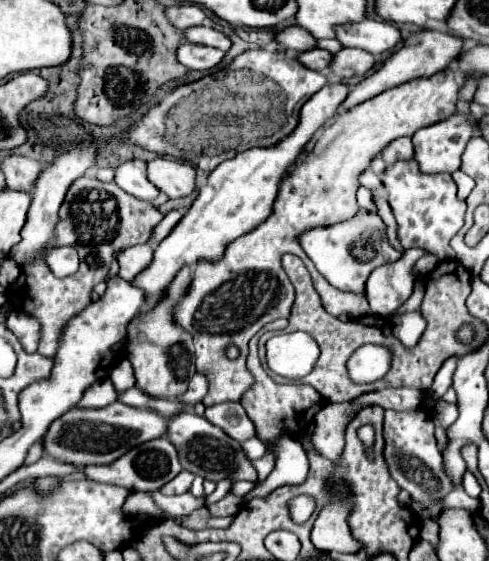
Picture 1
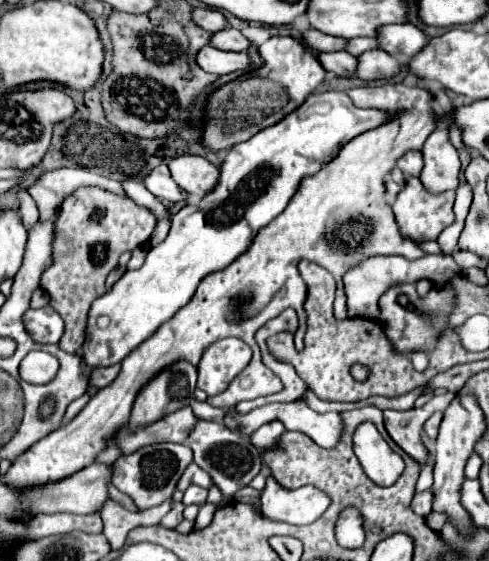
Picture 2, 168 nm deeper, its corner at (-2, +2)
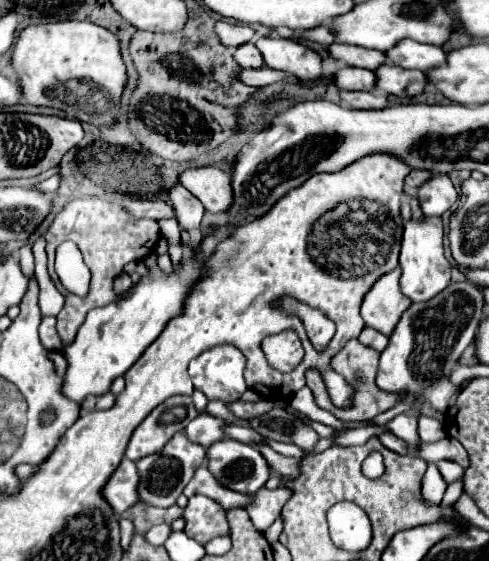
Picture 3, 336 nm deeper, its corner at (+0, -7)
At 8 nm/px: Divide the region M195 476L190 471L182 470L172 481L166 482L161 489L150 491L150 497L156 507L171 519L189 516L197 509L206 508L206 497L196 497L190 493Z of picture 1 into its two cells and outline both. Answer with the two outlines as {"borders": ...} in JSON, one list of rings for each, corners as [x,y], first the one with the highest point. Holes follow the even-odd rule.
{"borders":[[[[182,470],[172,481],[166,482],[159,491],[166,496],[187,493],[192,486],[194,478],[195,476],[190,471]]],[[[150,491],[150,497],[156,503],[156,507],[167,514],[171,519],[189,516],[197,509],[206,508],[206,497],[196,497],[193,493],[187,492],[179,495],[166,496],[157,491]]]]}

